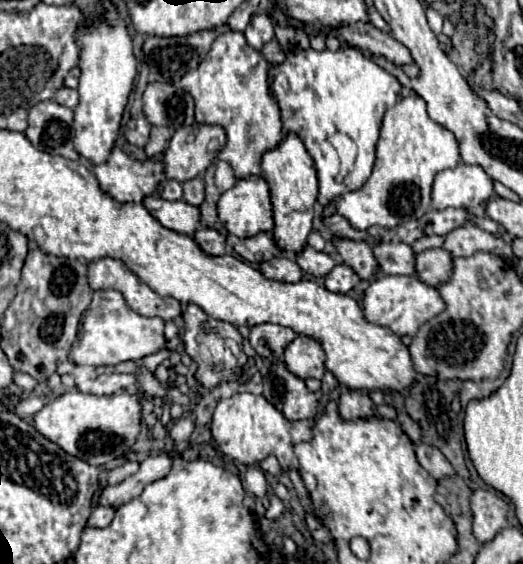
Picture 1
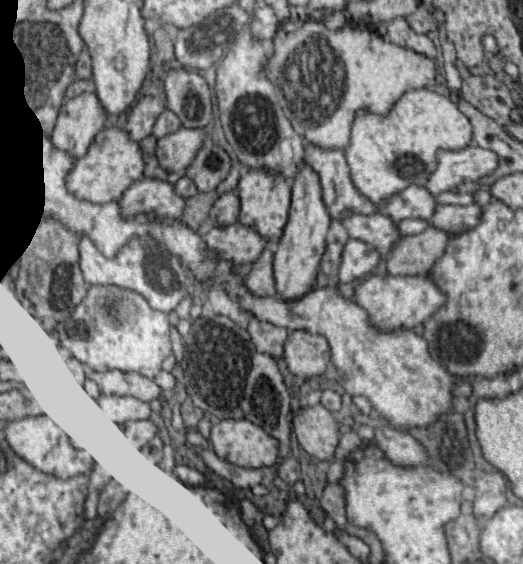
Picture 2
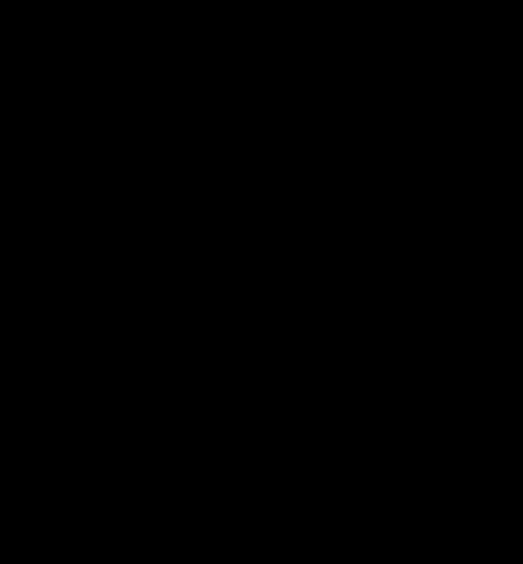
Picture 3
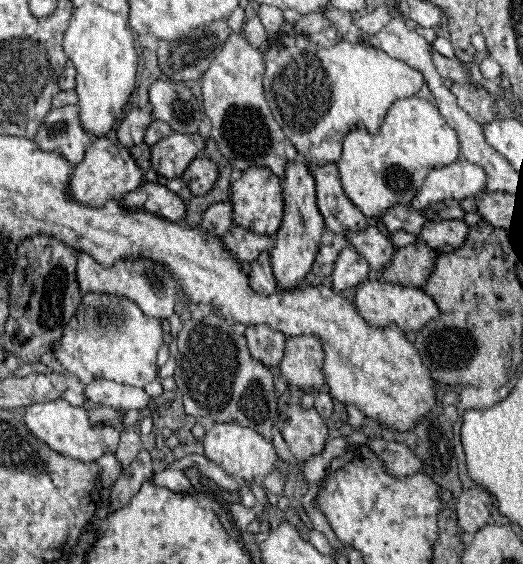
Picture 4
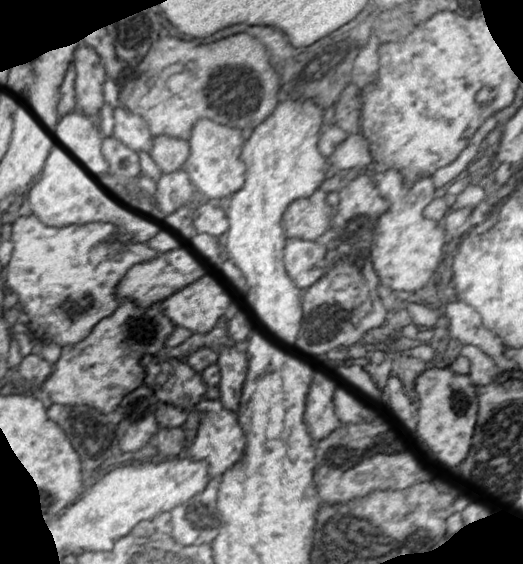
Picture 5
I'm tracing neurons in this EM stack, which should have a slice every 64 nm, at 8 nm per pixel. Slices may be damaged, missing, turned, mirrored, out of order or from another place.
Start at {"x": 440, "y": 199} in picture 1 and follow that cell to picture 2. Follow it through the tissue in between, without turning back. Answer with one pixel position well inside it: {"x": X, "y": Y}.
{"x": 473, "y": 164}

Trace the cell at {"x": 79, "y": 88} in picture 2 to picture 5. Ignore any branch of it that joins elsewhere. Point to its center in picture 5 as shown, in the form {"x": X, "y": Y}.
{"x": 162, "y": 521}

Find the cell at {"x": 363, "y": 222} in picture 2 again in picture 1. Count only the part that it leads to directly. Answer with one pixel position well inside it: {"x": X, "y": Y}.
{"x": 395, "y": 259}

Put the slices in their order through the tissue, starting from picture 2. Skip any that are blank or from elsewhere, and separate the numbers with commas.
2, 4, 5, 1

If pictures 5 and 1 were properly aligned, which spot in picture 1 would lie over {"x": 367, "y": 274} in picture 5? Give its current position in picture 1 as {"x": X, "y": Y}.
{"x": 238, "y": 387}

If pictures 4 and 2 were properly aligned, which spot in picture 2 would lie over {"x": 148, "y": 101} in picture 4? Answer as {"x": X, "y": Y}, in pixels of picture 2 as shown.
{"x": 160, "y": 90}

